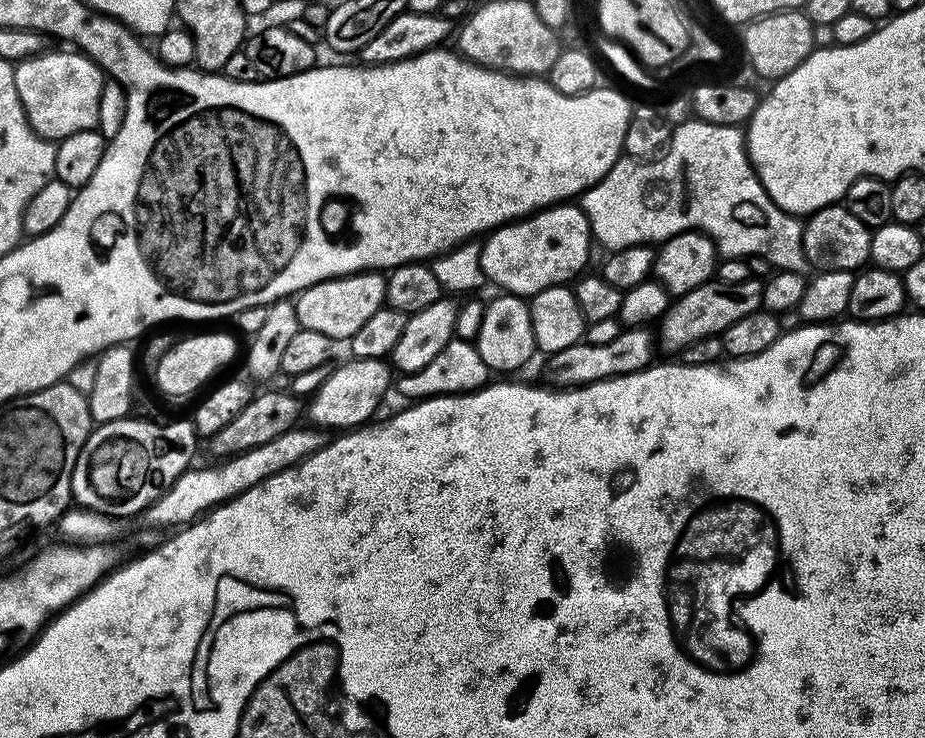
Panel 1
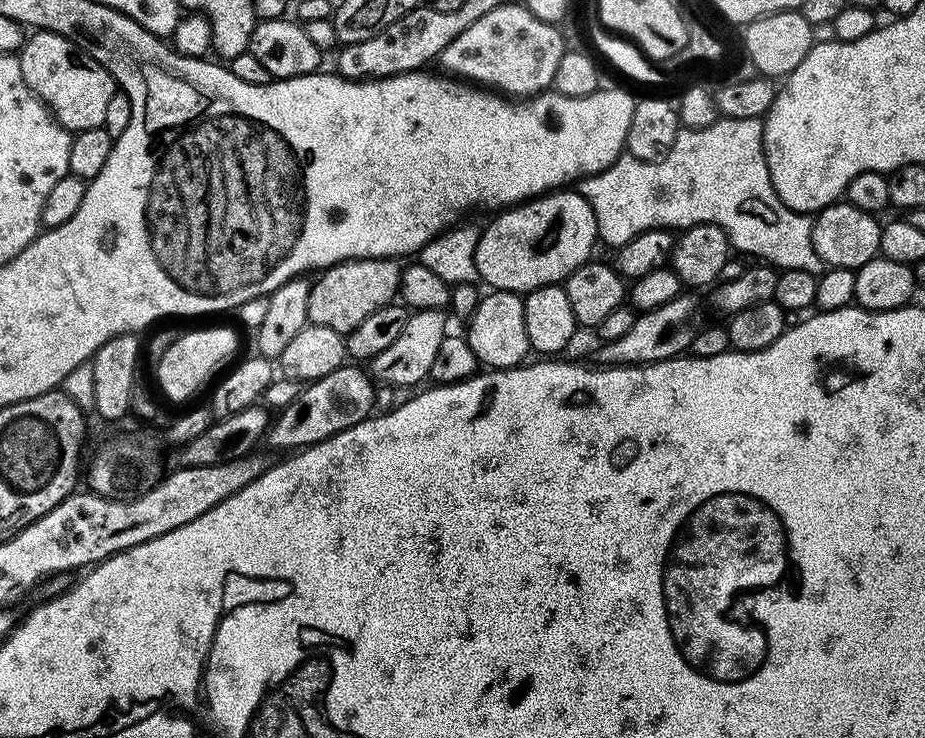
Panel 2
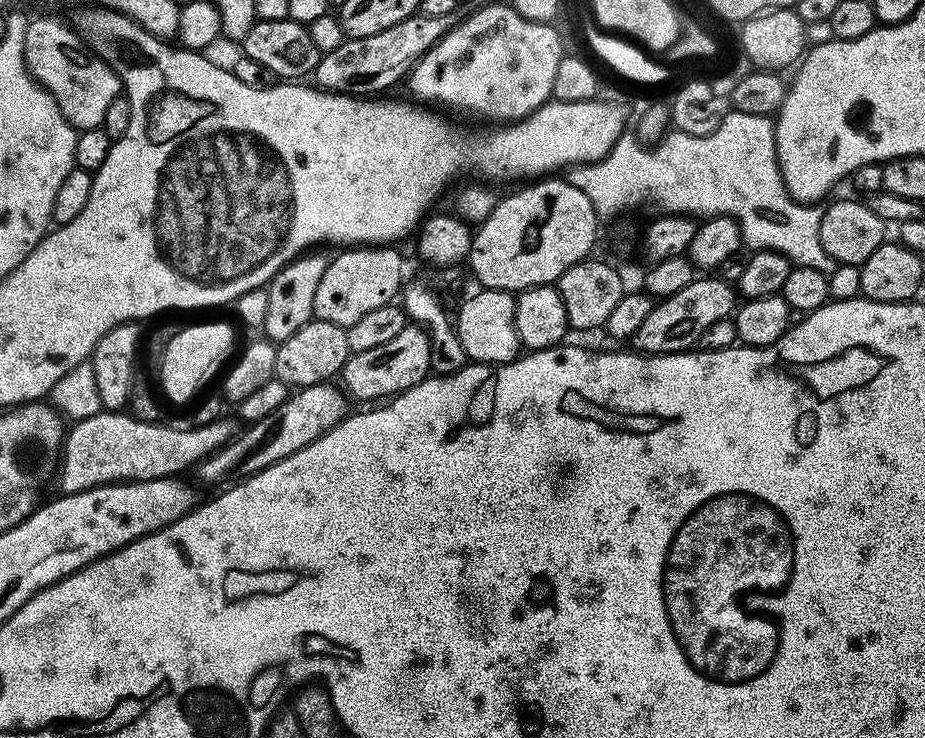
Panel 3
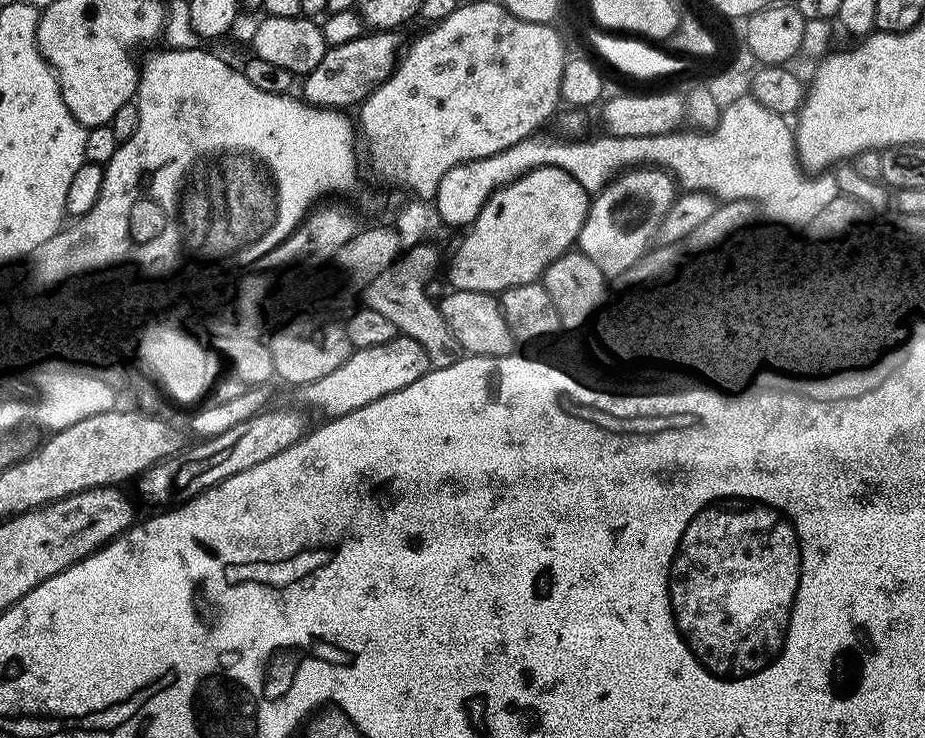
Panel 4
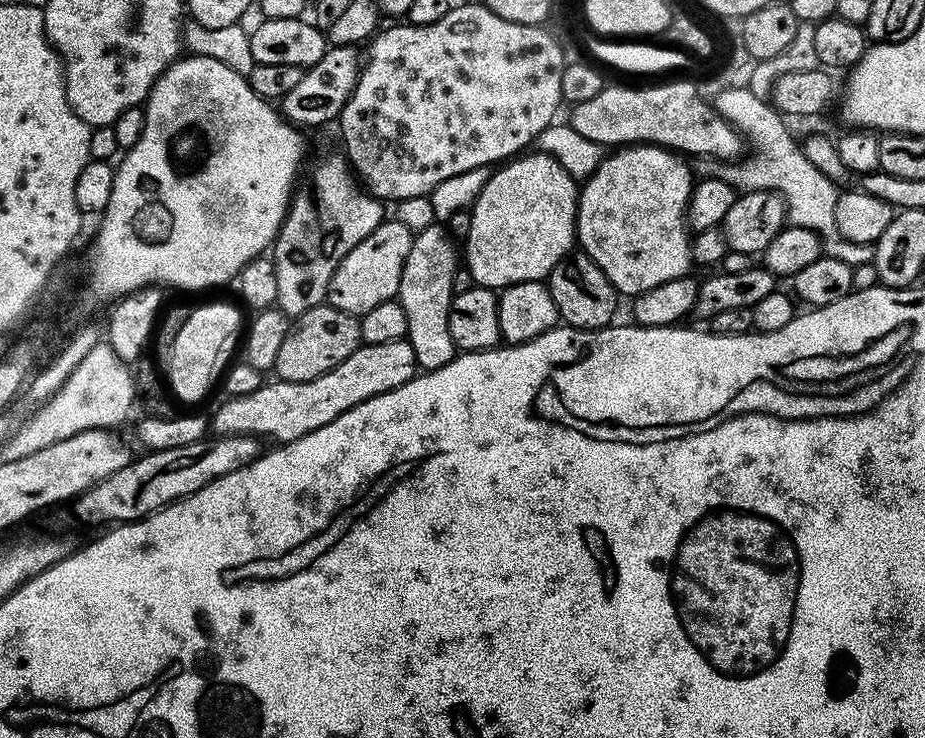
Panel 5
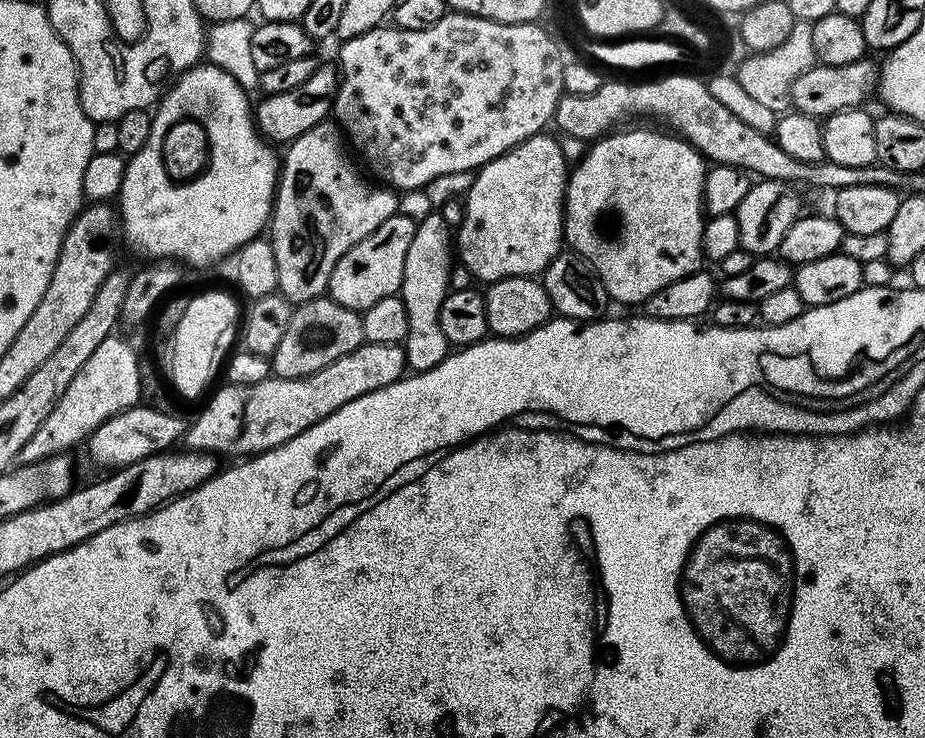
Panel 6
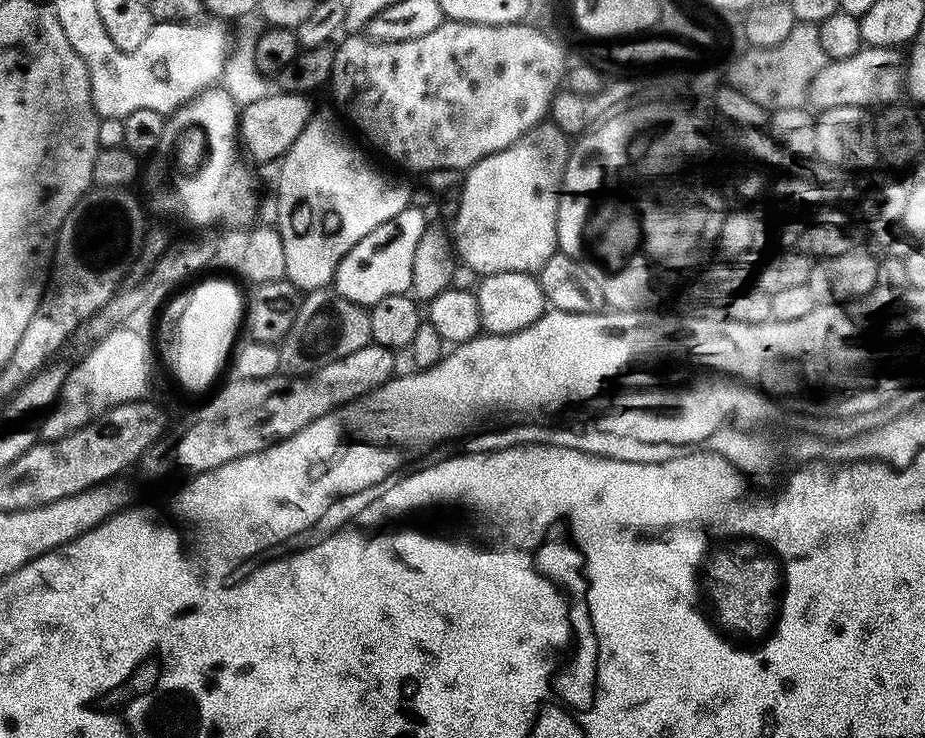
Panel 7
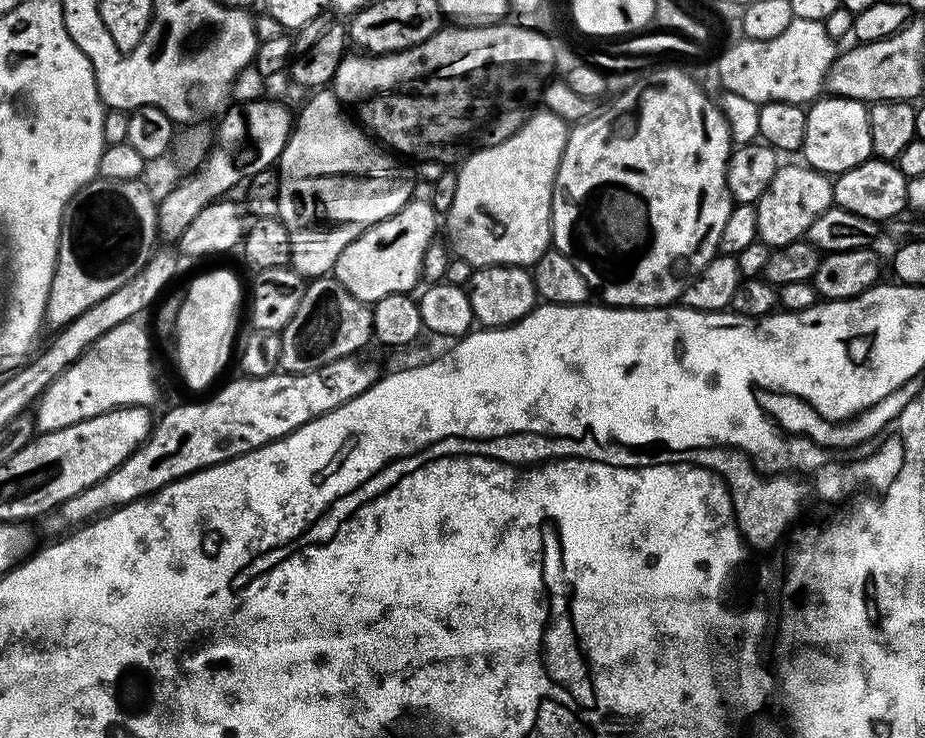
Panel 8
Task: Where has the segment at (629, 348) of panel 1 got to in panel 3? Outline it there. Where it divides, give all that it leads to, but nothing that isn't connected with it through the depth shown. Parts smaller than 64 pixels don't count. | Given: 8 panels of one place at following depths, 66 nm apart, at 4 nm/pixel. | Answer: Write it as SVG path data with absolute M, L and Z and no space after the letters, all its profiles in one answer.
M704 274L678 290L678 294L657 299L646 320L630 339L635 351L645 356L669 356L675 352L687 352L699 345L702 333L714 322L729 319L738 307L738 292L719 275Z

